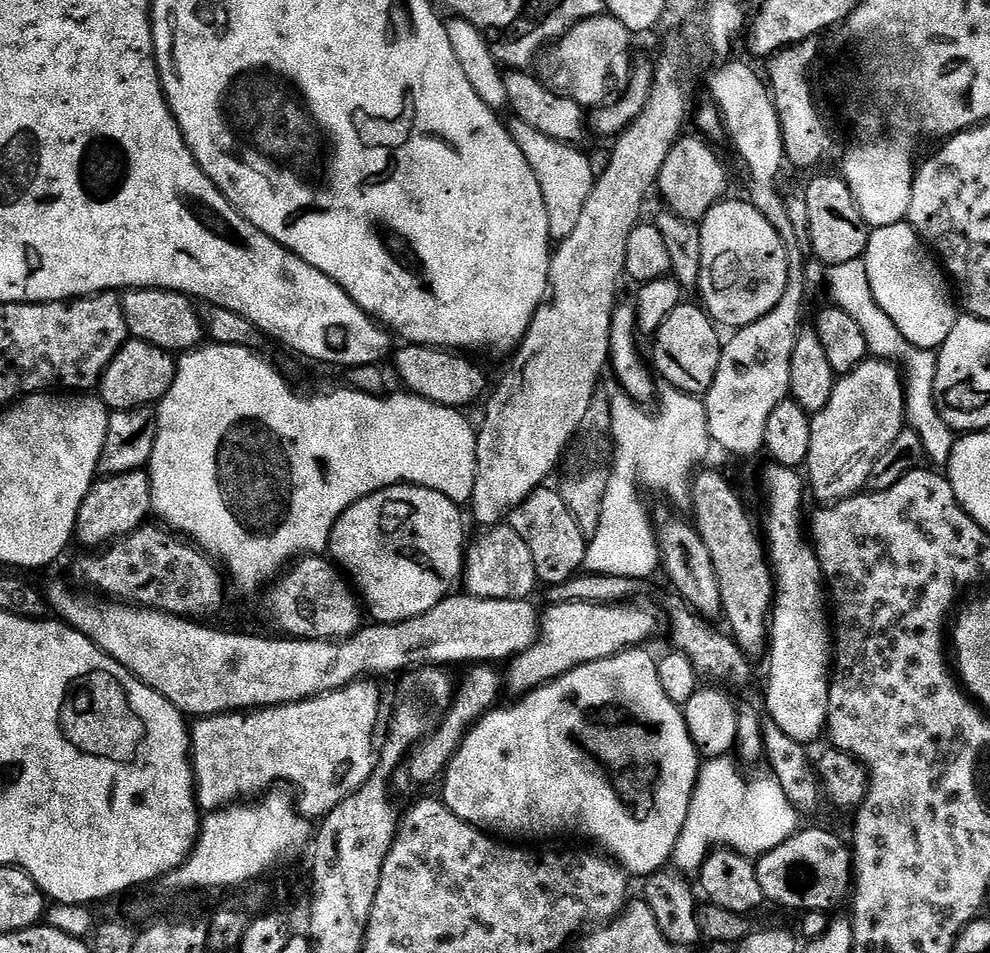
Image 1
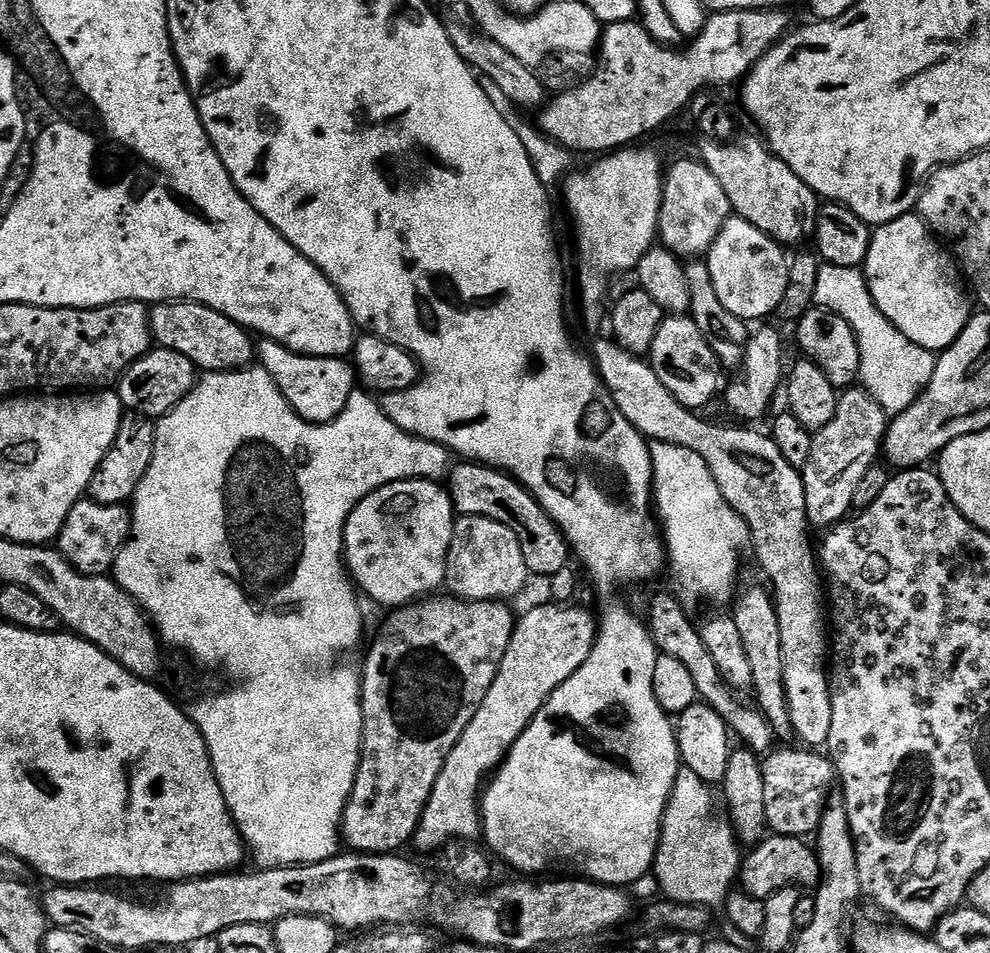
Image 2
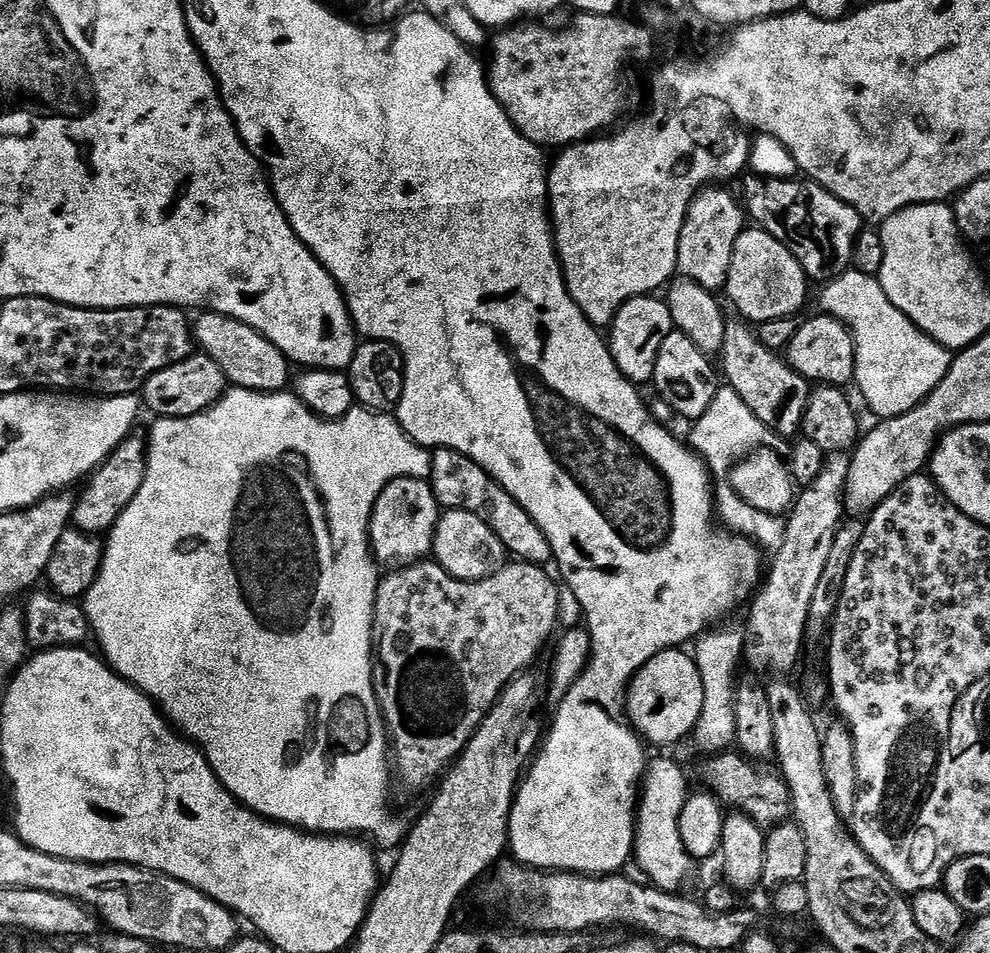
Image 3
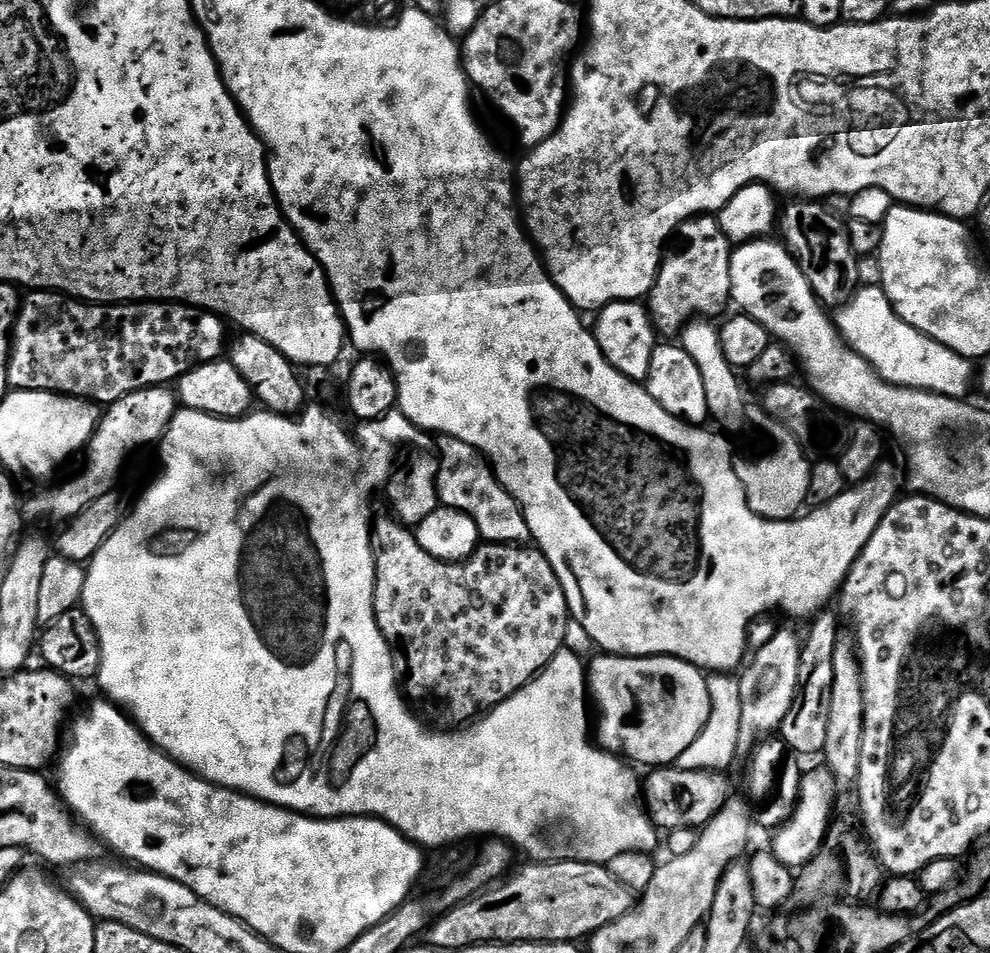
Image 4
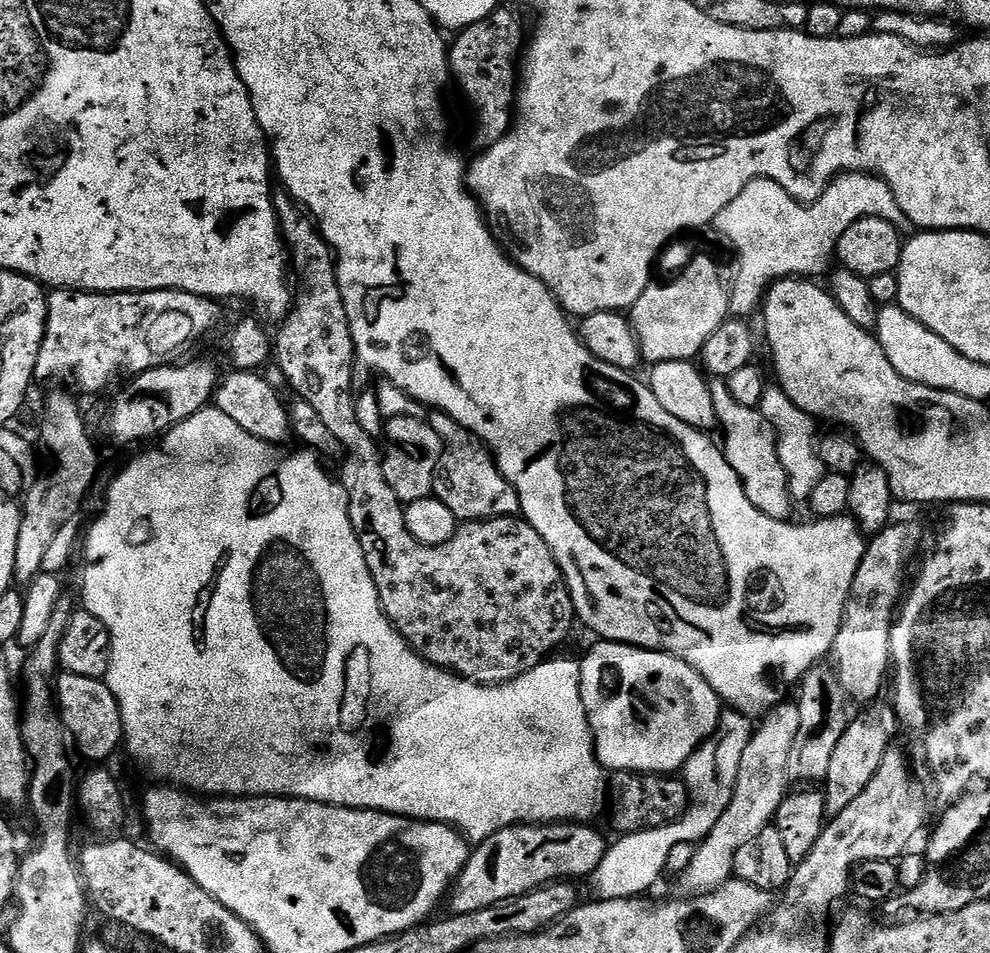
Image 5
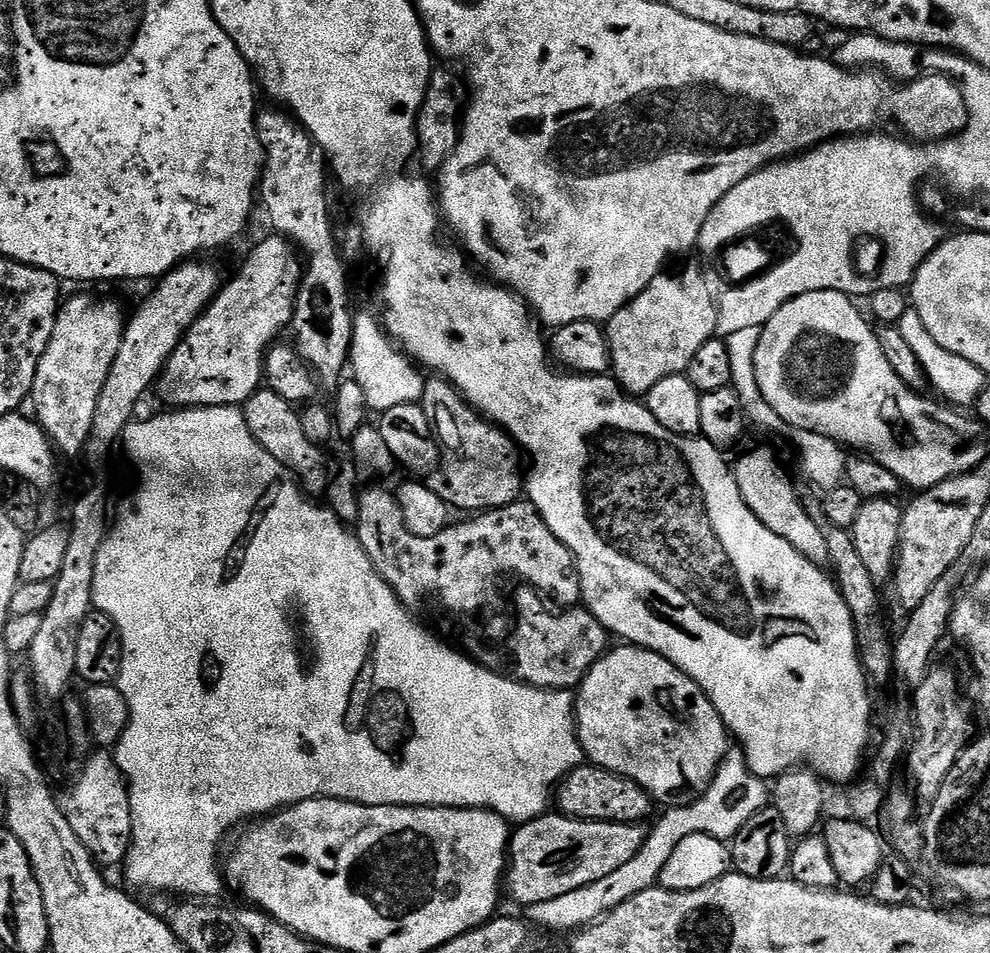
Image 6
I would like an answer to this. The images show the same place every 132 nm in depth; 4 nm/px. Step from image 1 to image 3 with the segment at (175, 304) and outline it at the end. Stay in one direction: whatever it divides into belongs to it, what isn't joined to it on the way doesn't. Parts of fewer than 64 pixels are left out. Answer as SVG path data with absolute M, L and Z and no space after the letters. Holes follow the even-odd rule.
M201 311L197 316L200 317L194 320L195 347L218 362L218 370L222 370L229 385L251 392L283 392L289 387L294 372L291 372L290 361L278 346L274 346L274 342L246 326L246 322L238 322L226 314Z

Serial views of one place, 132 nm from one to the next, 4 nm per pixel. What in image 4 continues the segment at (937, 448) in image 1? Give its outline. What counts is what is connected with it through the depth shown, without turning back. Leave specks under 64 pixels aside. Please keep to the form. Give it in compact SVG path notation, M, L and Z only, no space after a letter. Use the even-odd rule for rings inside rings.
M861 287L849 304L835 313L834 323L840 329L840 335L848 341L848 345L876 371L881 378L900 388L917 388L923 392L936 392L940 396L967 397L968 391L974 388L974 364L967 356L959 356L954 350L942 346L934 338L914 330L910 322L906 322L894 310L894 306L888 301L888 295L883 288Z

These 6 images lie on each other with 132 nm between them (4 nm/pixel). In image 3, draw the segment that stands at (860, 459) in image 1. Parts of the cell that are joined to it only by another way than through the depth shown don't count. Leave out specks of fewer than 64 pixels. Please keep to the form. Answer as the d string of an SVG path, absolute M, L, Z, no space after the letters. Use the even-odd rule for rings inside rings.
M831 453L824 461L815 481L795 497L787 513L784 537L775 549L772 569L767 569L758 591L751 597L752 609L746 623L746 660L756 668L773 668L773 673L788 674L800 660L800 650L806 644L810 598L814 586L822 579L822 566L834 546L836 531L846 516L844 487L848 484L851 459L845 453Z

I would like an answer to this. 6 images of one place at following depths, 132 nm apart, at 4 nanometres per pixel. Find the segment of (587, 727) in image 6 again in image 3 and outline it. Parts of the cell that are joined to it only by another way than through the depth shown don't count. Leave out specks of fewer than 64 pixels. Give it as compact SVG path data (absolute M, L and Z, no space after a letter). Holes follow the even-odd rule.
M680 648L659 652L632 678L626 693L628 723L649 745L676 744L693 735L702 714L702 678L691 655Z

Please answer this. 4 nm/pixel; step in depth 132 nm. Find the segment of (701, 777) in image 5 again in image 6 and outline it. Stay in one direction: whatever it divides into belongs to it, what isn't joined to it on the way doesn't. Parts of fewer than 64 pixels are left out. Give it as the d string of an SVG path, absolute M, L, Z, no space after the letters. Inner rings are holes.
M729 747L722 758L710 786L693 804L684 804L681 808L668 808L665 816L657 822L644 837L644 845L626 866L614 870L607 878L598 878L598 882L590 882L590 886L582 886L578 890L570 890L567 899L575 900L612 900L619 902L634 898L634 894L642 894L642 890L657 887L662 870L674 854L674 846L682 842L690 834L706 834L728 842L754 814L758 814L770 804L770 788L761 777L755 776L748 768L743 751L739 747Z

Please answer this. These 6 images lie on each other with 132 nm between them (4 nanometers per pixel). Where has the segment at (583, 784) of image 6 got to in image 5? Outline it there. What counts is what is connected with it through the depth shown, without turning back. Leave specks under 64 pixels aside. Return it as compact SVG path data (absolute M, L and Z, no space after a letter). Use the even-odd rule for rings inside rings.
M613 772L607 786L607 799L610 801L612 822L617 833L645 832L651 828L660 828L663 824L673 824L688 815L688 786L679 775Z

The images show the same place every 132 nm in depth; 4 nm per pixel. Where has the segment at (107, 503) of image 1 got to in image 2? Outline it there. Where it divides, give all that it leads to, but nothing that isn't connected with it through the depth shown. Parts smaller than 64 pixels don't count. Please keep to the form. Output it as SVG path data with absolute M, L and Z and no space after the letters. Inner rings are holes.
M82 498L72 507L70 514L66 514L66 522L62 526L58 537L58 551L70 562L70 566L77 568L87 576L106 576L115 569L116 556L124 549L128 537L132 535L132 514L125 505L99 504L97 500Z

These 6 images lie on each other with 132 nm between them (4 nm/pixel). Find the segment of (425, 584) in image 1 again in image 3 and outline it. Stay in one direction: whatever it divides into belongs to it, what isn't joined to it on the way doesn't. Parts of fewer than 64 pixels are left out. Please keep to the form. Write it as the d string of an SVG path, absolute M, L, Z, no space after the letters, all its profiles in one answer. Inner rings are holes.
M399 476L386 486L386 490L382 490L378 502L372 508L368 538L373 557L381 565L388 564L387 566L415 564L425 559L432 552L441 515L441 506L428 480L418 480L415 476Z

